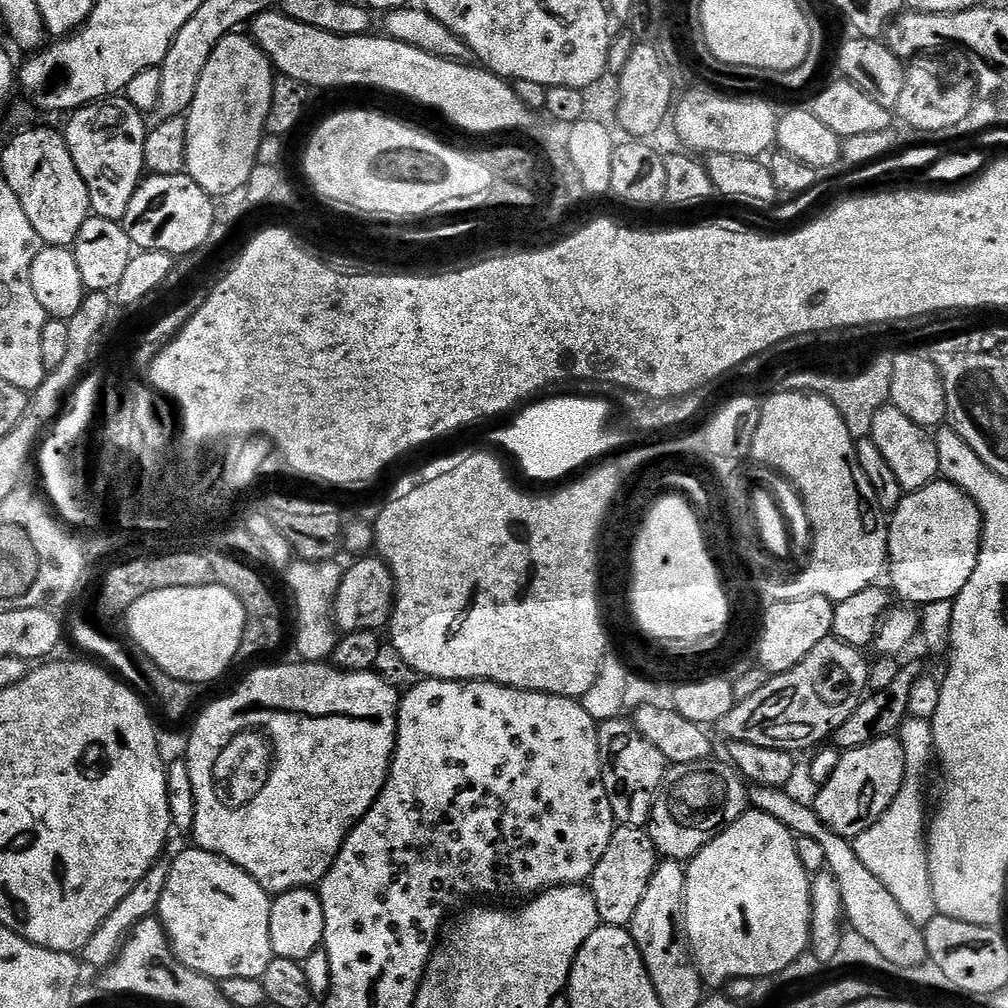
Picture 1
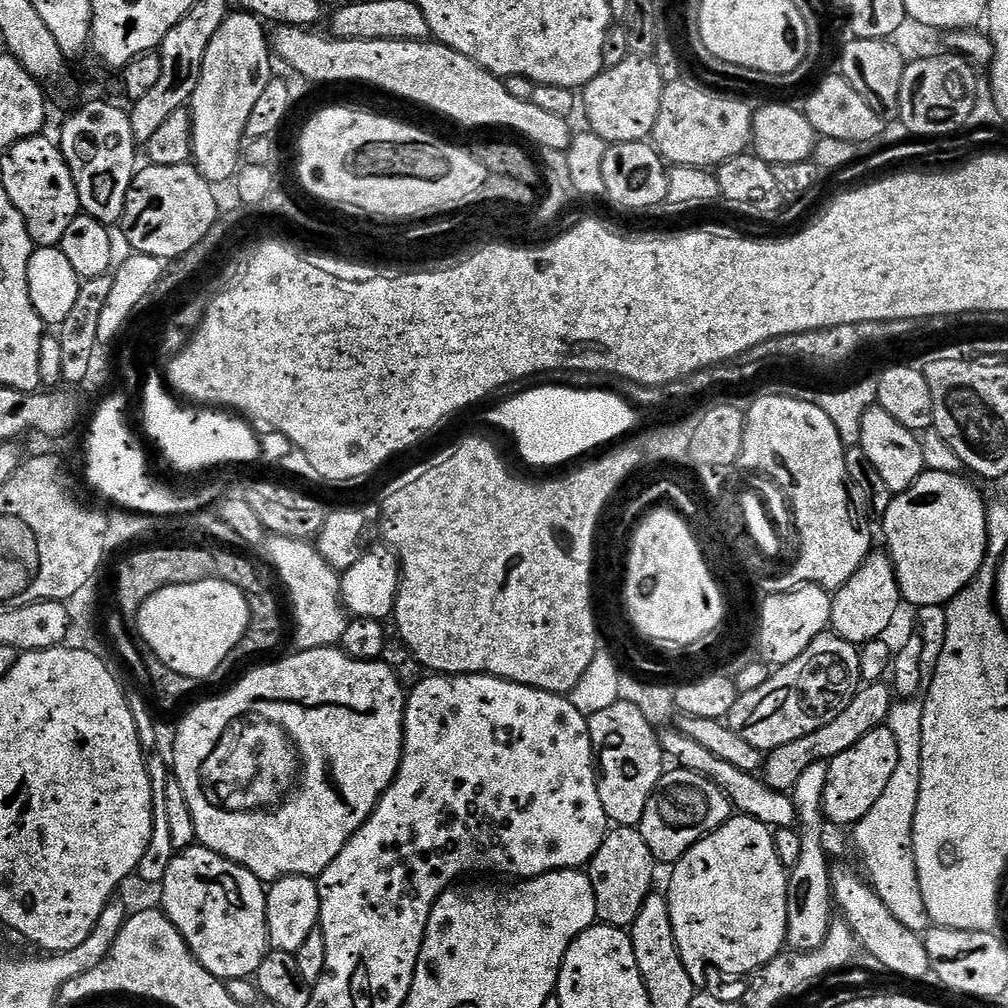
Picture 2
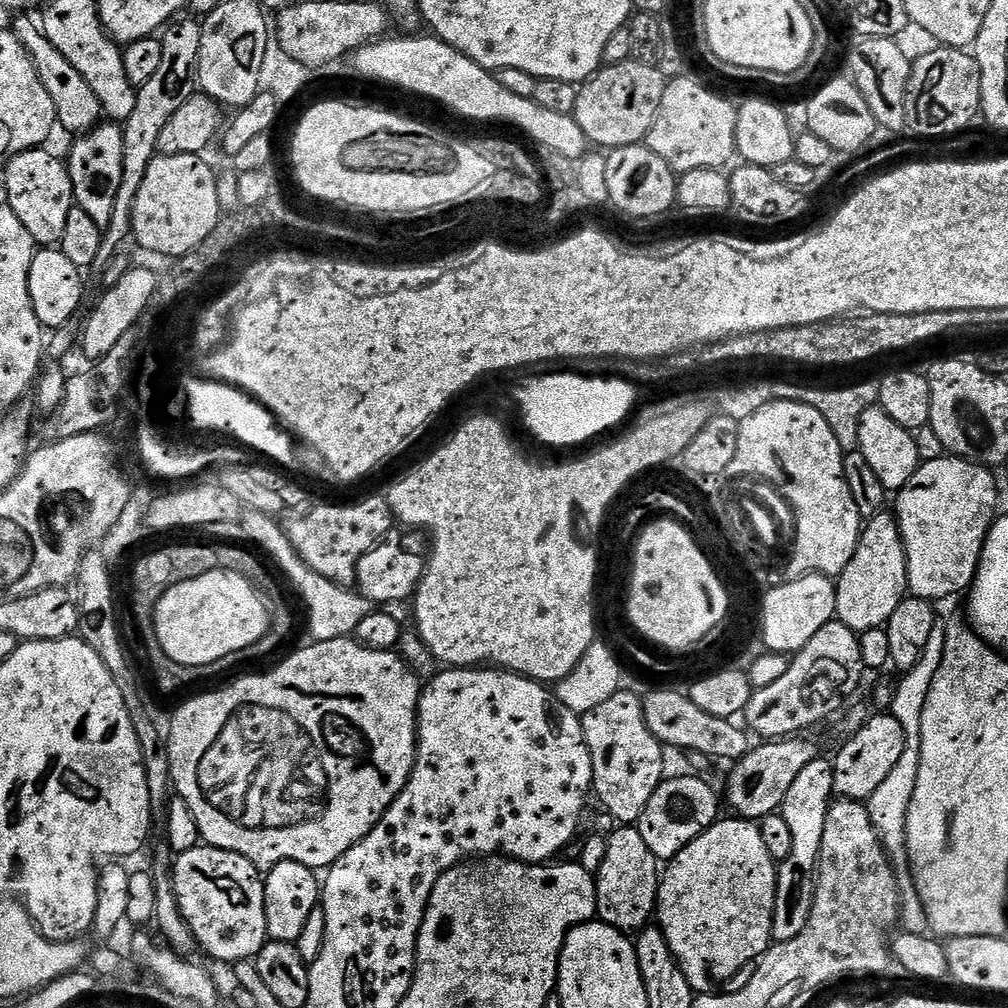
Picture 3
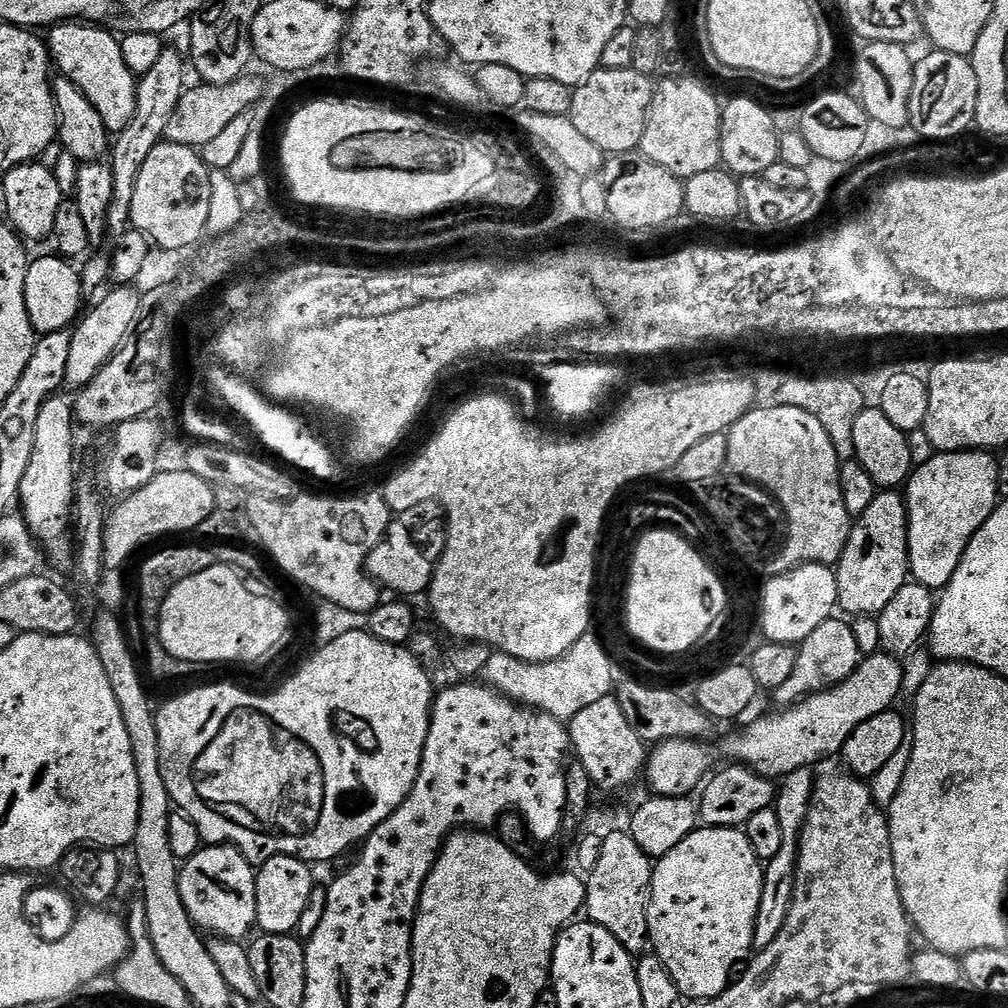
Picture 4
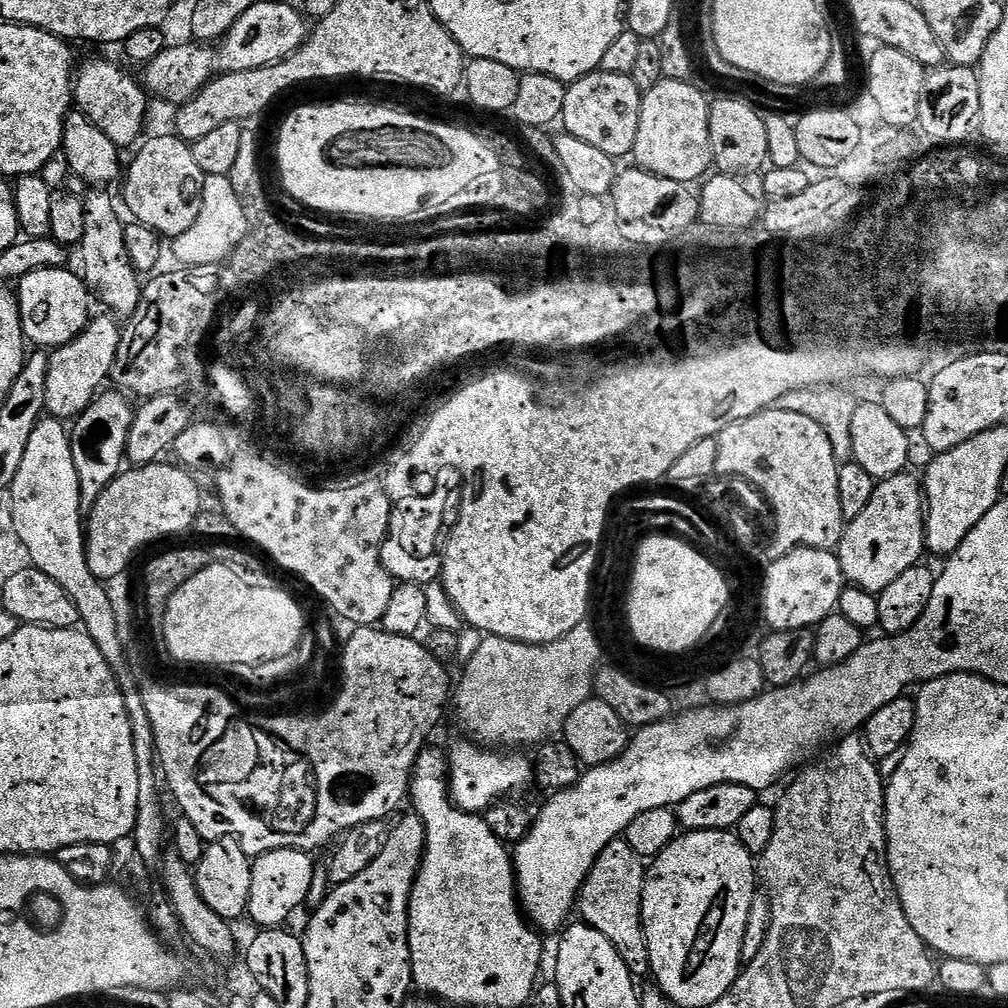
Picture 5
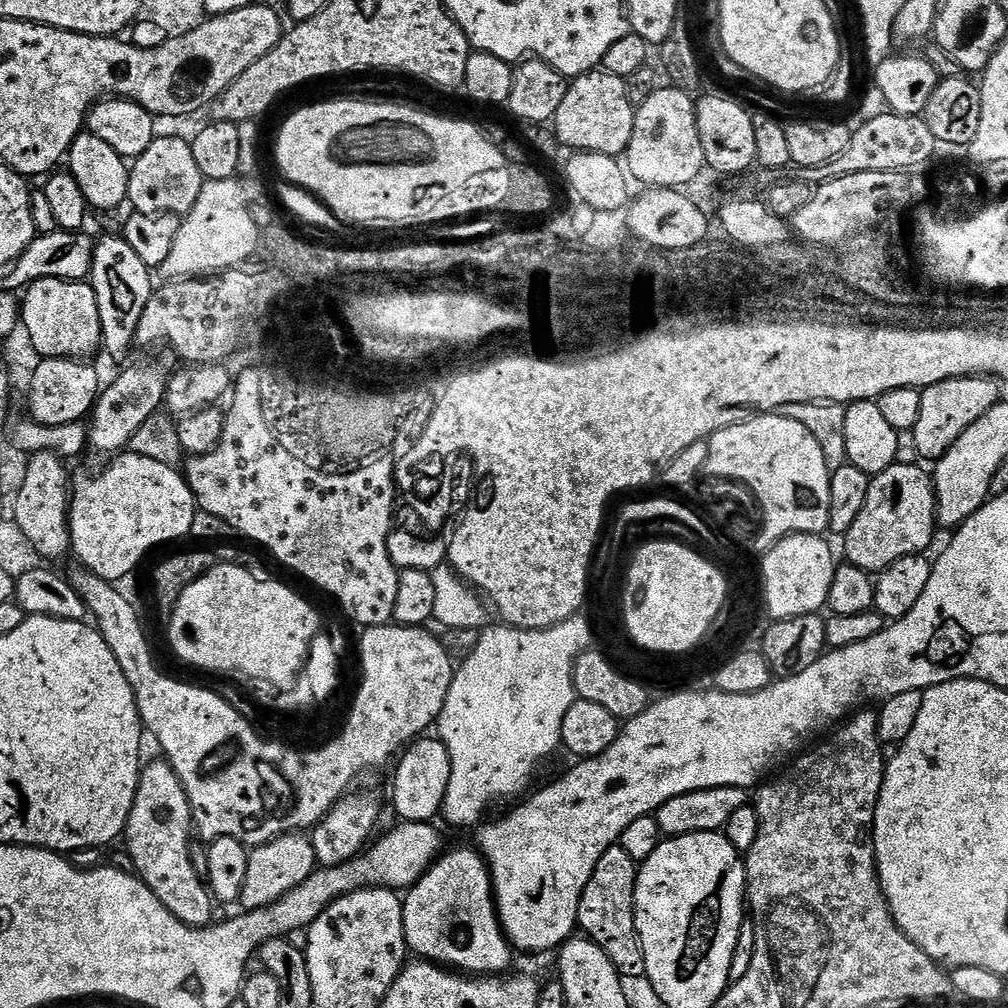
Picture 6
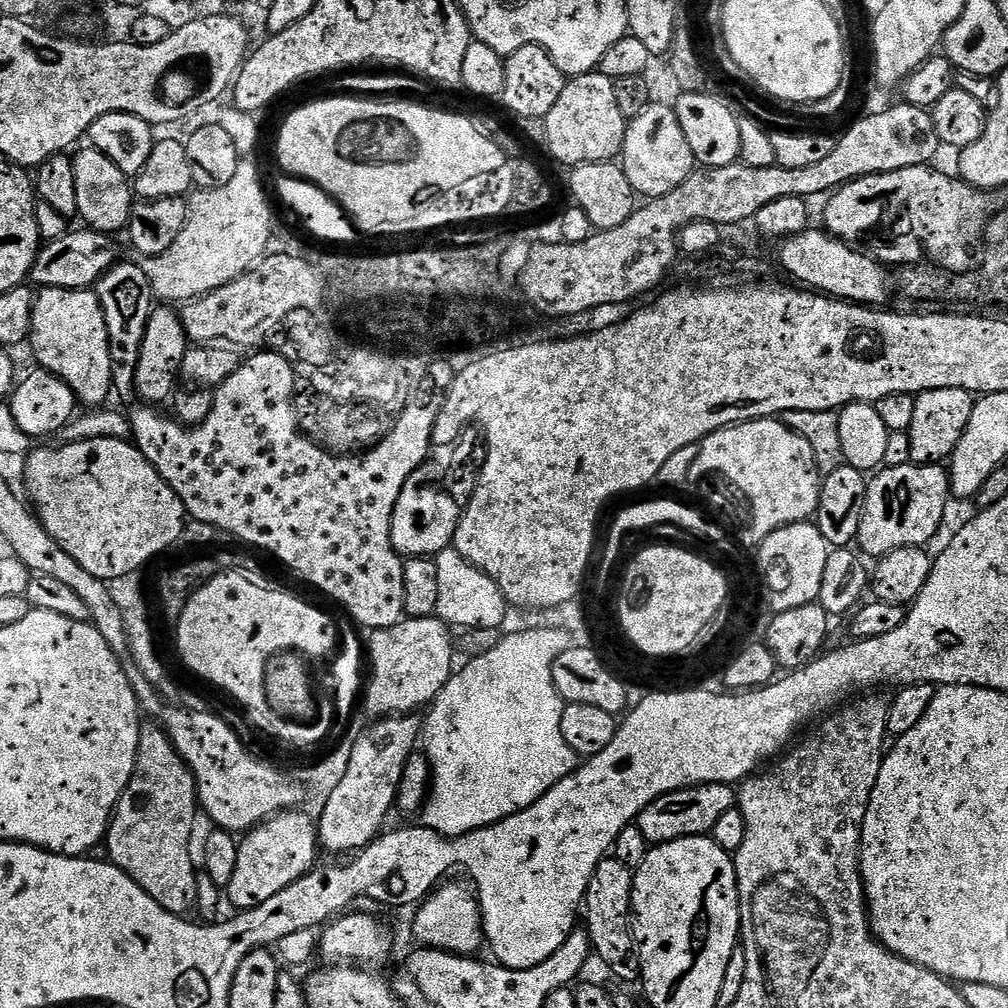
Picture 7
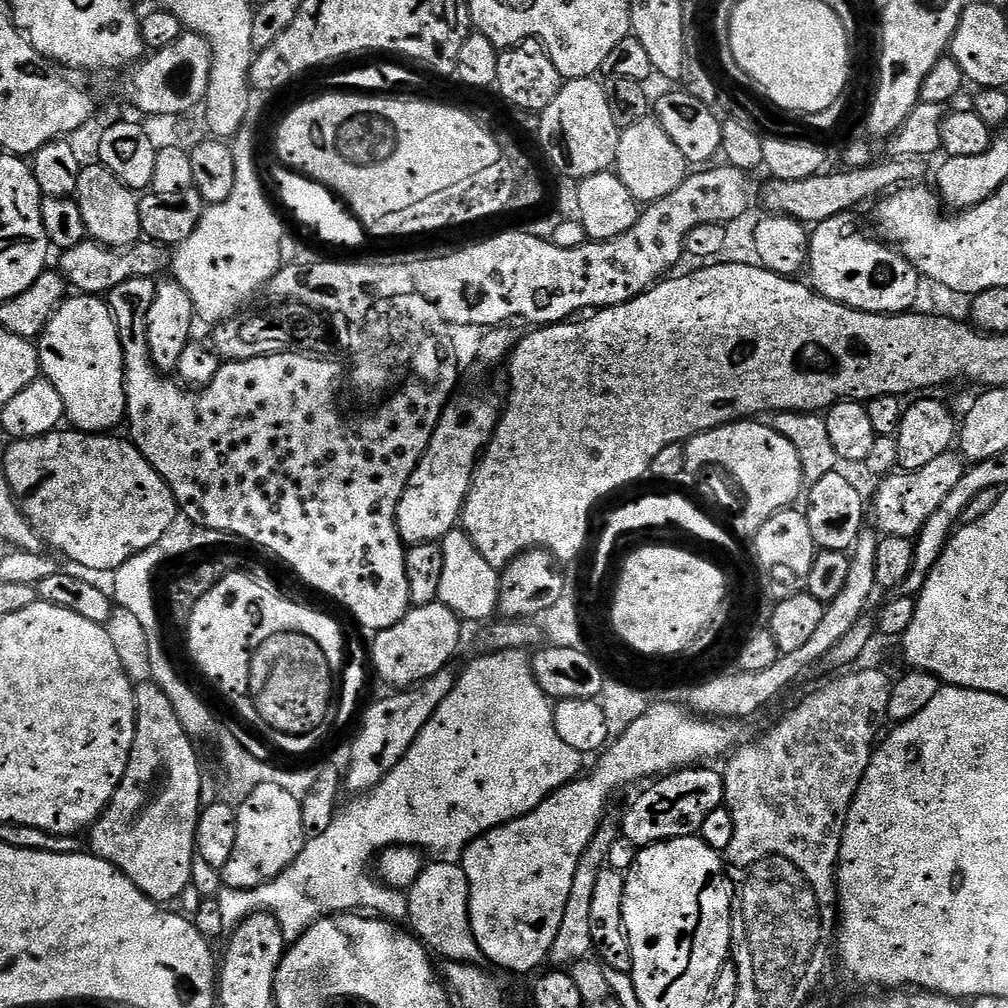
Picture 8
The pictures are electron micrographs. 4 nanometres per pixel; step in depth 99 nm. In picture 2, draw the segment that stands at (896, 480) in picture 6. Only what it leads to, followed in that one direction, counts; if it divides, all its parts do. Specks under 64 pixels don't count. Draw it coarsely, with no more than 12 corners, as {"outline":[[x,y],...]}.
{"outline":[[873,550],[832,597],[831,631],[863,646],[902,605],[896,567]]}

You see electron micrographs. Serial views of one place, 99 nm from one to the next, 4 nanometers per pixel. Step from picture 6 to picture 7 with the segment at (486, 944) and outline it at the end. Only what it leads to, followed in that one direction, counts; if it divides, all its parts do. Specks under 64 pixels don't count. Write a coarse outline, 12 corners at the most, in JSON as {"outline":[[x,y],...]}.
{"outline":[[441,883],[415,909],[425,948],[476,954],[482,904],[467,883]]}

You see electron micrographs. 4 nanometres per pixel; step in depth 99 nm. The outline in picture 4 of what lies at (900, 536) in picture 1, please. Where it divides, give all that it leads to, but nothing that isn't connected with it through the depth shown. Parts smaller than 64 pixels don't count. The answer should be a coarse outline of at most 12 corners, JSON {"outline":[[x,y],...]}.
{"outline":[[988,450],[906,481],[913,581],[943,590],[1000,496]]}

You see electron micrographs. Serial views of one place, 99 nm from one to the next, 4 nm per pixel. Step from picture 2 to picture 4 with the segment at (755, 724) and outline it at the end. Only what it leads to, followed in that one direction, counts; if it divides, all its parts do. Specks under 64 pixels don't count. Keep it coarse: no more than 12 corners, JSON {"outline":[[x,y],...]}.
{"outline":[[847,619],[822,622],[796,648],[774,693],[791,706],[837,688],[859,666]]}

